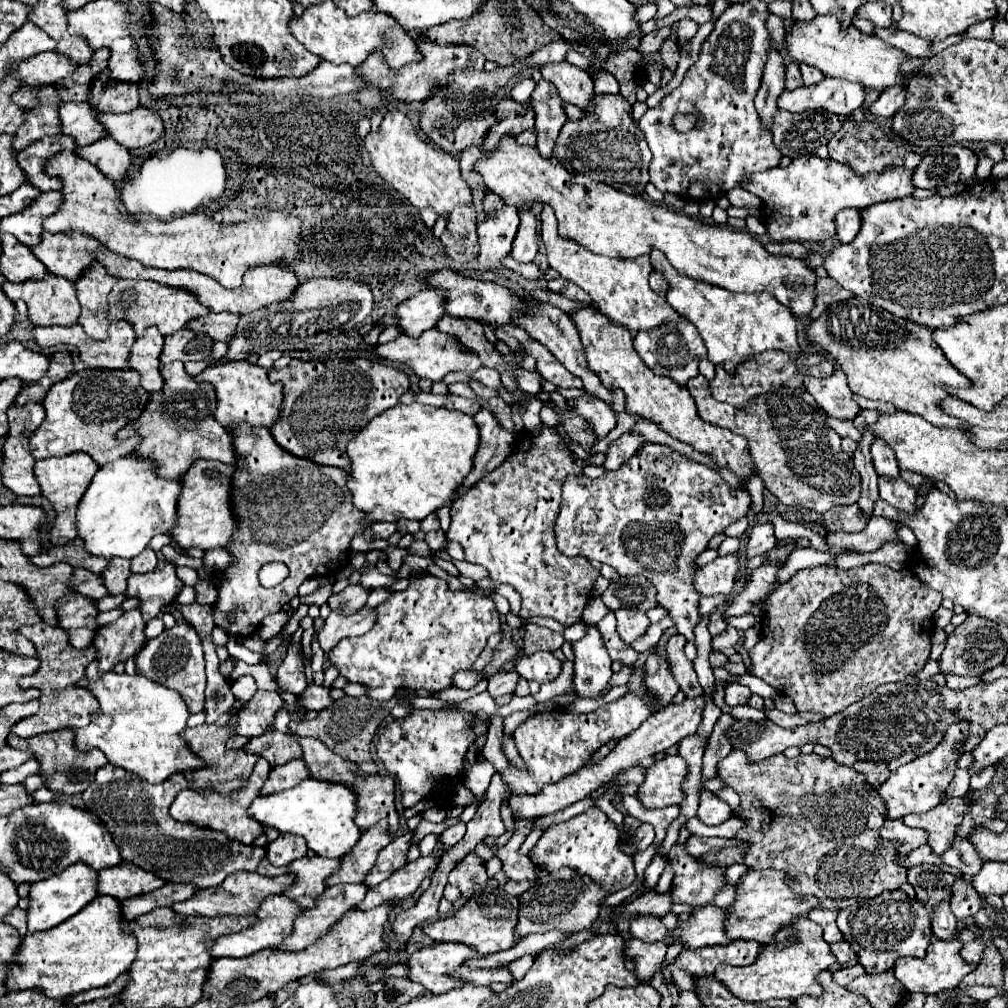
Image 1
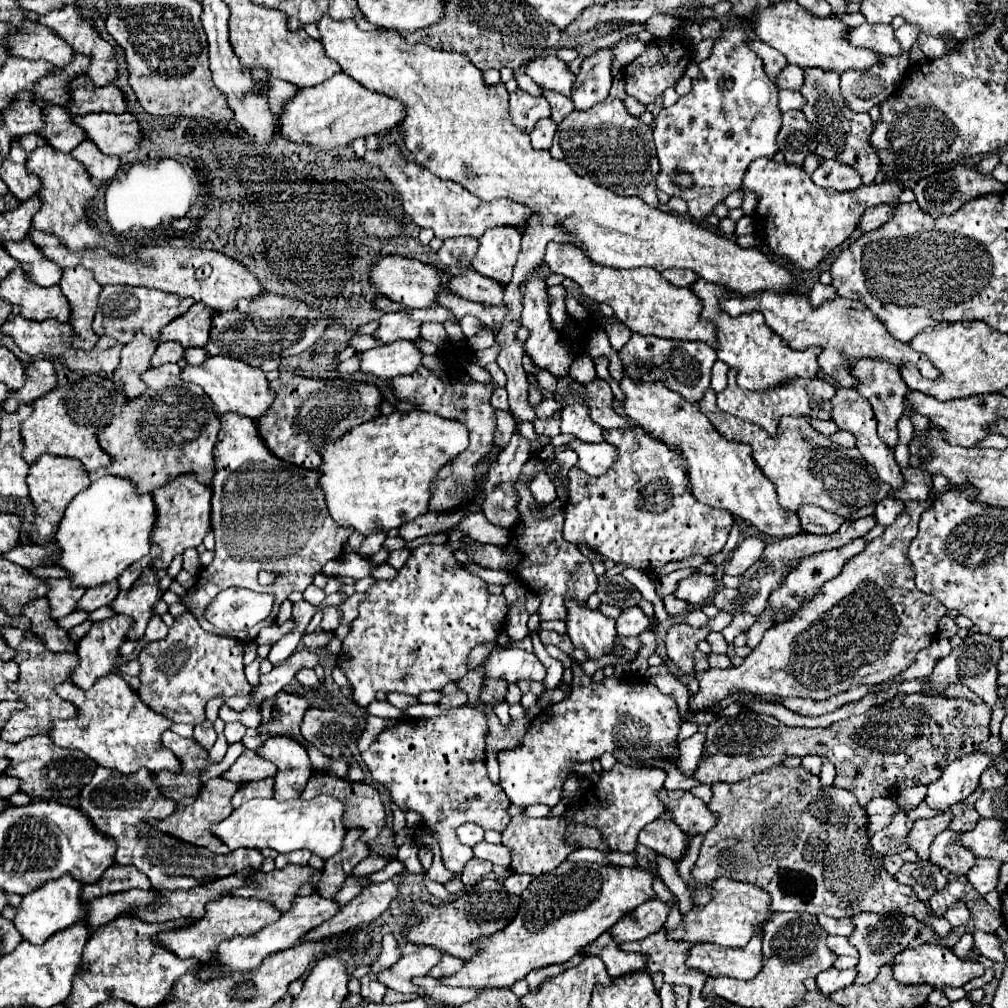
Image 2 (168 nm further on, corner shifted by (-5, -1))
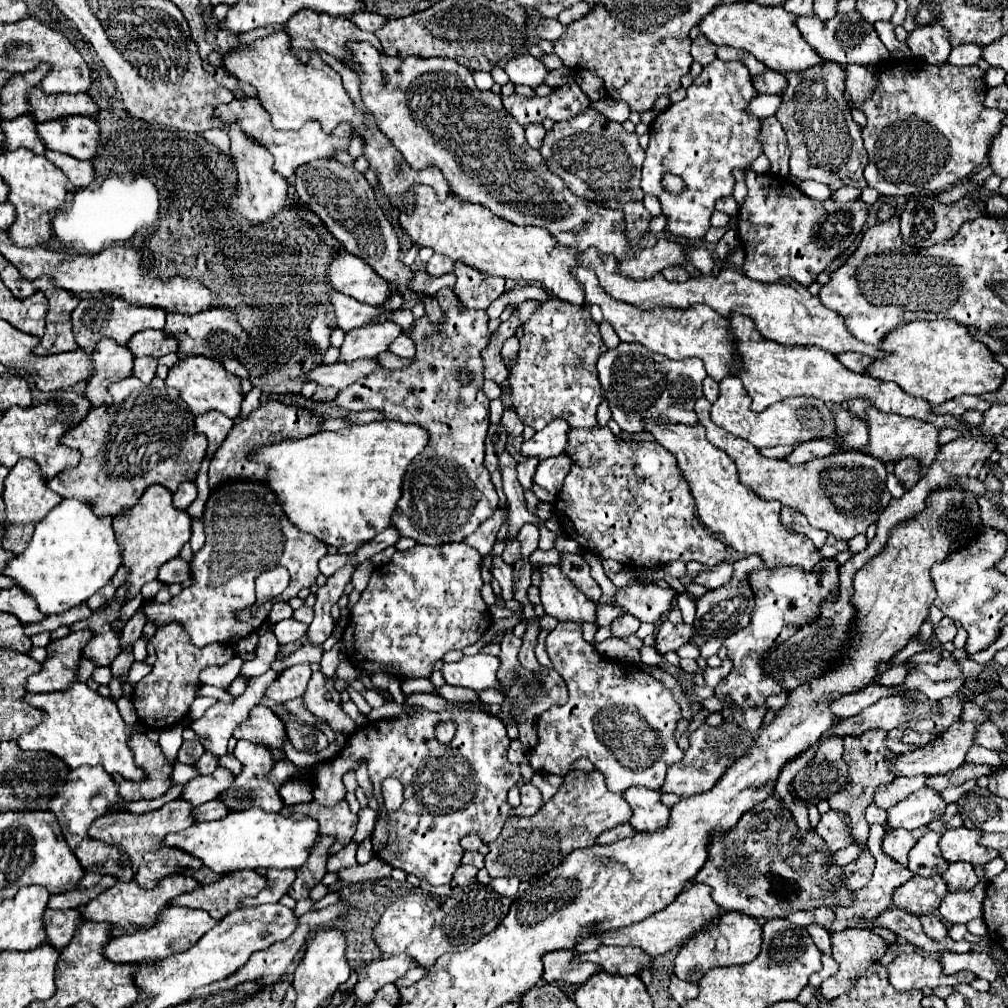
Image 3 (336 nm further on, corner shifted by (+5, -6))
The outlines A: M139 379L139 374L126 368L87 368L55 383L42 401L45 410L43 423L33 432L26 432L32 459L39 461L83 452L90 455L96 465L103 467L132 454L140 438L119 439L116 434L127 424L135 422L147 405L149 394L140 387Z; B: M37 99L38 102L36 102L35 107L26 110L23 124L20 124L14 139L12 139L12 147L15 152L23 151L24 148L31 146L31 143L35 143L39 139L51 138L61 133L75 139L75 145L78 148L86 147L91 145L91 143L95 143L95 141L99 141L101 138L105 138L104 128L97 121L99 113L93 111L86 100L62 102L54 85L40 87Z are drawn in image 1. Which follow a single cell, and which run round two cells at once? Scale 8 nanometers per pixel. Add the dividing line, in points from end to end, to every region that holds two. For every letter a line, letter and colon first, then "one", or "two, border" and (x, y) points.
A: one
B: two, border (62, 102), (57, 109), (59, 129), (62, 132)

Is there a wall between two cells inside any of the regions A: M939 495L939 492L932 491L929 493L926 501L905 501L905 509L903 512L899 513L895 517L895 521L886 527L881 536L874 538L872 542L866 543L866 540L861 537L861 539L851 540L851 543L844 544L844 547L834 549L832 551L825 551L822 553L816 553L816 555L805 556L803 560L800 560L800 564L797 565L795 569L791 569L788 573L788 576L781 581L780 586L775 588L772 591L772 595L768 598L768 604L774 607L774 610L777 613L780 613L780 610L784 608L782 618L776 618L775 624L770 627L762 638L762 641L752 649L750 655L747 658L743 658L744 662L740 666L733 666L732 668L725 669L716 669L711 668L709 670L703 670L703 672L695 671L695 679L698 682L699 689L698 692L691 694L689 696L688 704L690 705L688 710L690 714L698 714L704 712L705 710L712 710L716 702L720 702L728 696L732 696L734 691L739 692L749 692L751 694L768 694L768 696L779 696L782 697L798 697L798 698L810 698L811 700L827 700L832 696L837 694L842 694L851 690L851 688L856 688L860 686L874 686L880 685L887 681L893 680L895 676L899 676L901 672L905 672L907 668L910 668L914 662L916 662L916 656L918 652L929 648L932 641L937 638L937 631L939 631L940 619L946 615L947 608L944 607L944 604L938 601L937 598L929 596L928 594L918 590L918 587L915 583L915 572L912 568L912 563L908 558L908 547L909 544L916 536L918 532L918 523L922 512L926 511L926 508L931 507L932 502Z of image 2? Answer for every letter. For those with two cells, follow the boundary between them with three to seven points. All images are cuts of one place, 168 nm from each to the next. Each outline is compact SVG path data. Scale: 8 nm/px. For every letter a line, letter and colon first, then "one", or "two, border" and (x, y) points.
A: two, border (867, 544), (841, 568), (838, 575), (828, 579), (812, 596), (784, 615)

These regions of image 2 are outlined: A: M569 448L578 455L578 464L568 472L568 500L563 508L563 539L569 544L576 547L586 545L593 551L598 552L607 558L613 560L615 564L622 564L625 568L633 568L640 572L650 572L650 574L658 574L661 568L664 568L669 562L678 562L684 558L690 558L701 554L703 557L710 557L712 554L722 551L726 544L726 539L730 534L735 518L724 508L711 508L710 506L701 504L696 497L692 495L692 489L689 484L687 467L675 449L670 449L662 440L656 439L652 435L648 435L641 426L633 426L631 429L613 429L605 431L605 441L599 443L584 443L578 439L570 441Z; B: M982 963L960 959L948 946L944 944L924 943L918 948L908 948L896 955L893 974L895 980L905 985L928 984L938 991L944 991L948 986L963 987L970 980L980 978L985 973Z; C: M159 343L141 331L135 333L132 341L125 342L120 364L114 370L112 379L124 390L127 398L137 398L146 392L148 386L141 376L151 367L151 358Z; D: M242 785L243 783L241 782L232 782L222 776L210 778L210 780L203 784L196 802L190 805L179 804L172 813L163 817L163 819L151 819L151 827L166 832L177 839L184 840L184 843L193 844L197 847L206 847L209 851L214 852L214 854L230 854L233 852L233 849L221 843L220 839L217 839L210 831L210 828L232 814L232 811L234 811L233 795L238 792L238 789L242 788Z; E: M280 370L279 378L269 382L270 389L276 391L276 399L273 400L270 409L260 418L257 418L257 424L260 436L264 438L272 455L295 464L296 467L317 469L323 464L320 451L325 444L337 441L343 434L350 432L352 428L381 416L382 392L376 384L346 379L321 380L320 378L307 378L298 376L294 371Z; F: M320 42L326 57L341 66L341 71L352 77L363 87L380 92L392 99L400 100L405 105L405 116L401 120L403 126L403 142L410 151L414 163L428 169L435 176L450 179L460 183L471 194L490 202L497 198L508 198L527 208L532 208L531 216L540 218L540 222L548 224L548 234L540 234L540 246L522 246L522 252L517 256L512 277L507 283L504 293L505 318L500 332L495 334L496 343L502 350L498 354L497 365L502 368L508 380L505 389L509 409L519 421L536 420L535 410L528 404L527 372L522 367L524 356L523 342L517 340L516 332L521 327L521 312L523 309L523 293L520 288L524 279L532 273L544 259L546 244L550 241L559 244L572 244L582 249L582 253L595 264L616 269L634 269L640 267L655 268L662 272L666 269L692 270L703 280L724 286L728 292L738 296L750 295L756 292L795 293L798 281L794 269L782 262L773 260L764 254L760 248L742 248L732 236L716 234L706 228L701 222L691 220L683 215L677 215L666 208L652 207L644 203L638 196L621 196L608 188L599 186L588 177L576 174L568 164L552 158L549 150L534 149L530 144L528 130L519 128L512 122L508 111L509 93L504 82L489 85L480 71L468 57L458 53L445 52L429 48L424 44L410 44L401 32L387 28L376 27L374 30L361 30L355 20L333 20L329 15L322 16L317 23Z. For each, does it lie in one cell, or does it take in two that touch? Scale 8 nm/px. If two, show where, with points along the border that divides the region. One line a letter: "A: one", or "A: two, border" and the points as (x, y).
A: two, border (604, 441), (615, 447), (616, 460), (602, 475), (590, 475), (576, 468)
B: one
C: one
D: one
E: one
F: one

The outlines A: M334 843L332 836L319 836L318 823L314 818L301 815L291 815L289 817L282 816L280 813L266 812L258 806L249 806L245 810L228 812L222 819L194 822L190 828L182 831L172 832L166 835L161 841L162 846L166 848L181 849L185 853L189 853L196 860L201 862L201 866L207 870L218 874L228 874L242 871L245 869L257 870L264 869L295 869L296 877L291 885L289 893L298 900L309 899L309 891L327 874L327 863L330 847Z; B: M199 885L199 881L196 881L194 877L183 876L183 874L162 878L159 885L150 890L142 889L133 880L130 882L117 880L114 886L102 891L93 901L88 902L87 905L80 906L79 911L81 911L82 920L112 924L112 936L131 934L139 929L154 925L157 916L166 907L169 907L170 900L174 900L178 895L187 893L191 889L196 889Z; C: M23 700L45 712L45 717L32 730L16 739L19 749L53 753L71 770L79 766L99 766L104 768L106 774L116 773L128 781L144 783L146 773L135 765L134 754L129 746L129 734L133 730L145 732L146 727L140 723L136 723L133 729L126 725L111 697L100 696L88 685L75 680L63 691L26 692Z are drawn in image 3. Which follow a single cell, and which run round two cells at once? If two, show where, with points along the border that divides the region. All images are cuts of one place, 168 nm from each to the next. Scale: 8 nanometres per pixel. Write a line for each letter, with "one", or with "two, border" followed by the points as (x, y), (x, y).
A: two, border (318, 835), (308, 858), (296, 870)
B: one
C: one

